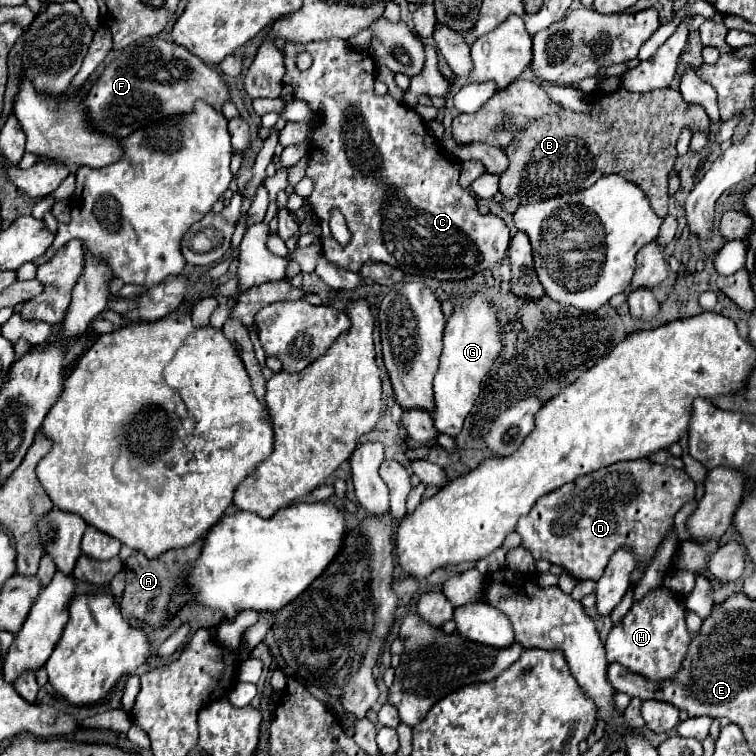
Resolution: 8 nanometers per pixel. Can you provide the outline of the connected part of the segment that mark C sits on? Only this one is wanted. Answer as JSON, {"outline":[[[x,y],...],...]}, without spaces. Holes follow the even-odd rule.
{"outline":[[[337,38],[309,44],[285,44],[283,54],[287,68],[283,82],[293,84],[295,98],[309,102],[309,106],[321,114],[319,128],[309,146],[311,162],[307,176],[315,184],[309,204],[321,220],[321,248],[325,260],[353,272],[357,272],[363,262],[383,262],[403,270],[407,276],[463,280],[505,258],[511,240],[505,222],[493,214],[479,214],[477,200],[469,190],[461,190],[457,184],[461,166],[453,164],[441,150],[437,138],[425,132],[425,122],[415,110],[401,106],[391,94],[379,96],[373,92],[375,62],[369,54],[355,52],[347,46],[347,40]],[[301,52],[309,52],[313,58],[307,70],[295,68],[295,60]],[[331,208],[339,208],[347,220],[351,242],[345,246],[329,232]]]}

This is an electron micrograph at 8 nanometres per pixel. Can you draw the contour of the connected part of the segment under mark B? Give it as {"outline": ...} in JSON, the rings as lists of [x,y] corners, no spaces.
{"outline":[[[619,88],[617,92],[603,96],[595,94],[593,98],[593,116],[581,116],[577,112],[561,110],[555,116],[545,116],[541,120],[533,120],[529,128],[521,134],[521,140],[517,144],[511,144],[505,148],[505,154],[509,158],[509,170],[501,176],[499,190],[505,194],[503,208],[507,212],[515,212],[515,206],[525,200],[543,200],[549,196],[559,196],[565,192],[577,192],[581,188],[589,188],[595,184],[603,174],[619,174],[625,176],[629,182],[637,184],[649,198],[651,208],[657,216],[667,214],[667,174],[673,170],[673,162],[677,158],[675,144],[679,140],[679,134],[683,128],[689,128],[691,134],[703,132],[709,136],[711,122],[707,114],[701,108],[687,108],[679,92],[645,92],[635,100],[635,92],[627,92],[625,88]]]}

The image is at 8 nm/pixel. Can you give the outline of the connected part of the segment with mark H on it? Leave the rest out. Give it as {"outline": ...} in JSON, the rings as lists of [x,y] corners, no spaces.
{"outline":[[[655,588],[647,592],[641,600],[635,600],[623,620],[611,628],[605,640],[607,660],[619,662],[627,670],[641,674],[643,678],[653,682],[673,680],[683,668],[683,660],[693,640],[693,634],[685,624],[685,614],[687,608],[683,596],[667,588]]]}

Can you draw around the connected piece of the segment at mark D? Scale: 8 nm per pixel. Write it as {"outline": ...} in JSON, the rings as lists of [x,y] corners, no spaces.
{"outline":[[[647,458],[633,462],[617,462],[609,468],[591,472],[589,476],[581,476],[573,484],[561,486],[557,492],[543,496],[529,516],[521,518],[517,524],[517,532],[523,538],[523,548],[527,548],[535,560],[545,558],[551,564],[559,564],[577,580],[599,580],[609,562],[609,556],[621,548],[633,548],[637,560],[651,562],[655,548],[661,544],[667,530],[673,526],[673,516],[679,512],[683,504],[695,498],[695,482],[685,474],[685,470],[677,470],[673,466],[651,464]]]}

